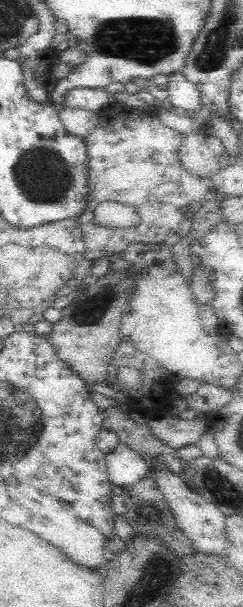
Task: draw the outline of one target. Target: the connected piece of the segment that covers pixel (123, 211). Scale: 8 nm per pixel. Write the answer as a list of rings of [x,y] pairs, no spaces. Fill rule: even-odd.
[[[100,203],[94,211],[96,225],[110,228],[111,232],[118,232],[126,228],[137,226],[139,214],[131,205],[121,205],[121,203]]]

